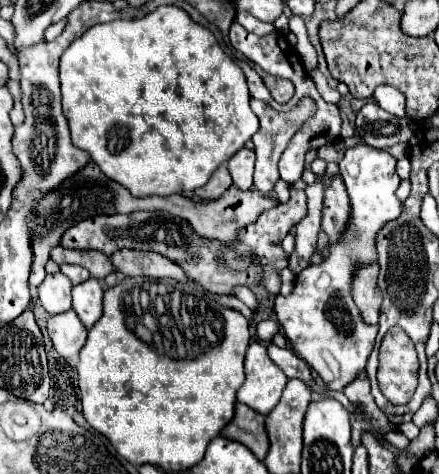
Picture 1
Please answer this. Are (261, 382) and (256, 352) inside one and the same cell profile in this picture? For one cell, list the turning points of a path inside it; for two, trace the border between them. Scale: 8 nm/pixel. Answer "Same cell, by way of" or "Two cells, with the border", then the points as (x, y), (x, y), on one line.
Same cell, by way of (258, 367)

